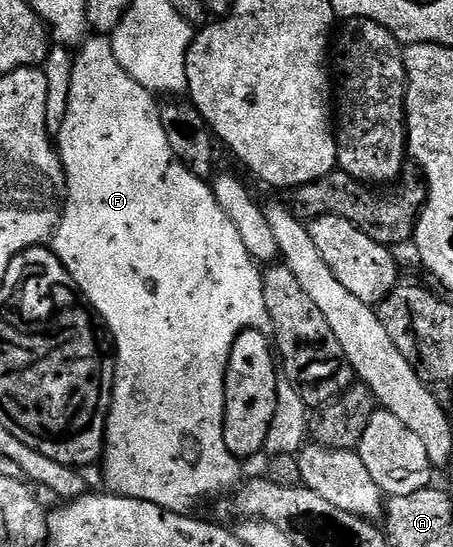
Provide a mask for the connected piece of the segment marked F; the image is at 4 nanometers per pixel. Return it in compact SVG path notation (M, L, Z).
M91 36L85 39L80 54L77 52L72 62L68 119L58 134L58 152L68 189L64 193L64 214L60 217L50 248L66 267L66 271L70 271L82 295L86 295L86 299L96 310L97 317L106 326L114 342L114 349L116 345L116 383L112 386L112 405L108 408L108 427L102 458L107 492L116 493L120 497L142 499L163 509L187 514L191 510L188 508L195 501L200 501L203 497L216 497L219 493L227 494L235 490L241 480L241 462L228 450L224 438L224 372L228 370L228 356L234 347L237 332L246 329L264 331L270 326L270 315L266 311L264 275L261 266L252 260L250 251L246 251L246 246L238 236L238 227L234 227L234 223L226 219L226 211L218 207L218 199L214 199L211 184L195 177L170 149L170 142L160 121L161 106L156 103L157 98L134 79L130 79L124 68L116 64L114 47L107 36Z

